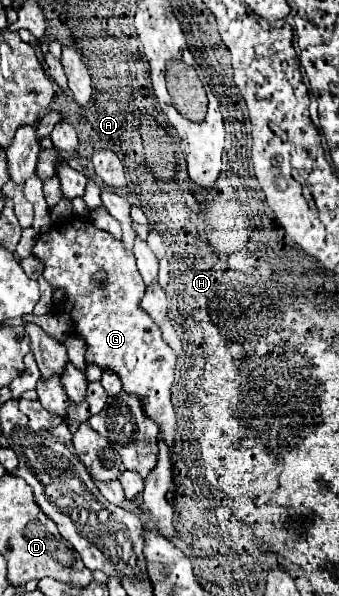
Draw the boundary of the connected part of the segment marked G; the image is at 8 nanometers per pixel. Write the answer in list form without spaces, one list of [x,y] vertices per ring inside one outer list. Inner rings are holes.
[[[71,216],[65,224],[57,224],[37,236],[33,256],[45,264],[43,278],[53,290],[65,290],[57,308],[73,322],[73,334],[85,340],[87,364],[97,364],[101,370],[121,378],[123,390],[141,400],[143,412],[159,426],[169,456],[173,456],[177,434],[177,414],[171,404],[175,352],[163,342],[159,328],[141,308],[145,284],[133,252],[125,250],[121,240],[115,240],[109,232],[99,230],[89,218]],[[97,272],[105,274],[103,284],[95,282]]]

